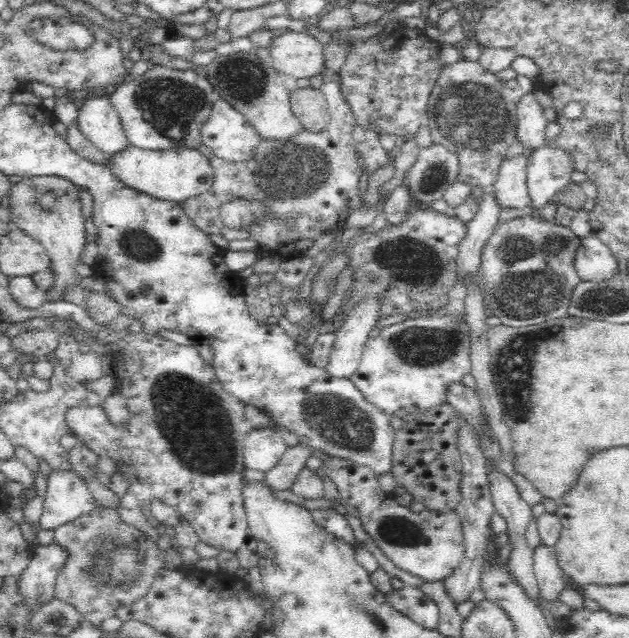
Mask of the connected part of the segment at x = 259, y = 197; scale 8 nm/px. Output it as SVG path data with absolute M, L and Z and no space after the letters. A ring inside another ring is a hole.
M325 70L321 74L323 85L320 89L325 94L331 116L324 130L319 133L299 132L290 138L274 138L274 140L260 138L254 154L242 162L227 161L214 154L209 157L214 171L212 187L207 192L180 204L183 212L200 231L207 235L219 234L229 243L234 240L251 239L259 243L266 252L279 257L294 256L310 249L322 234L340 228L354 211L361 208L359 184L363 172L356 162L352 142L352 127L356 124L356 119L352 107L341 95L339 83L334 83ZM237 200L258 202L264 209L263 218L238 229L226 227L221 216L222 206Z

